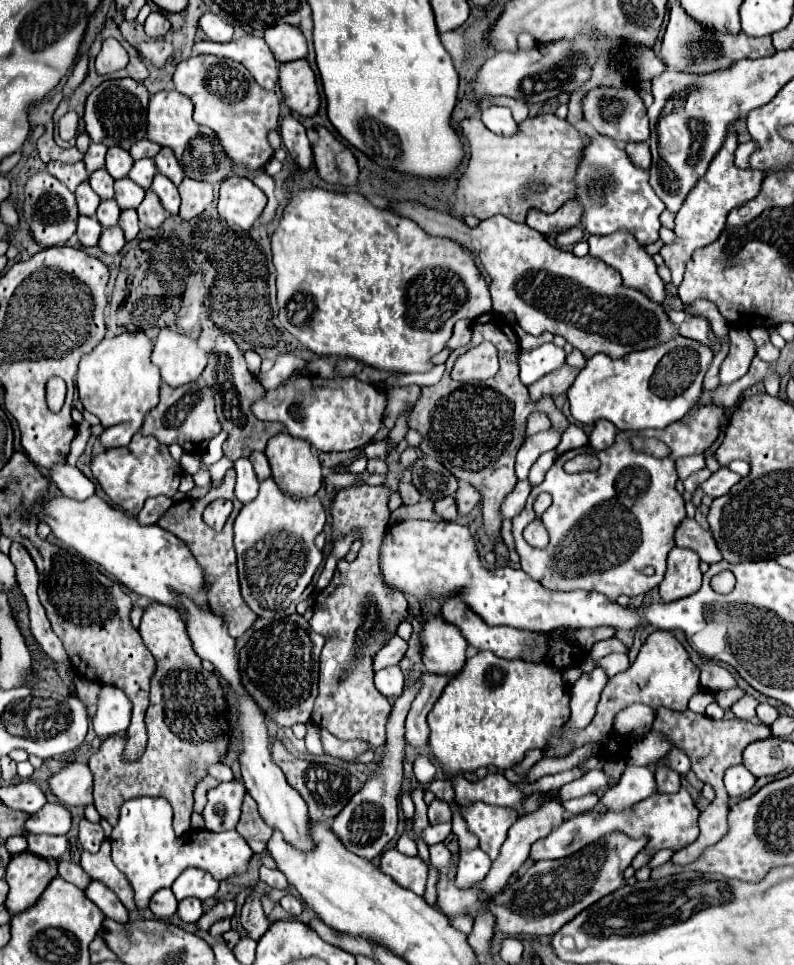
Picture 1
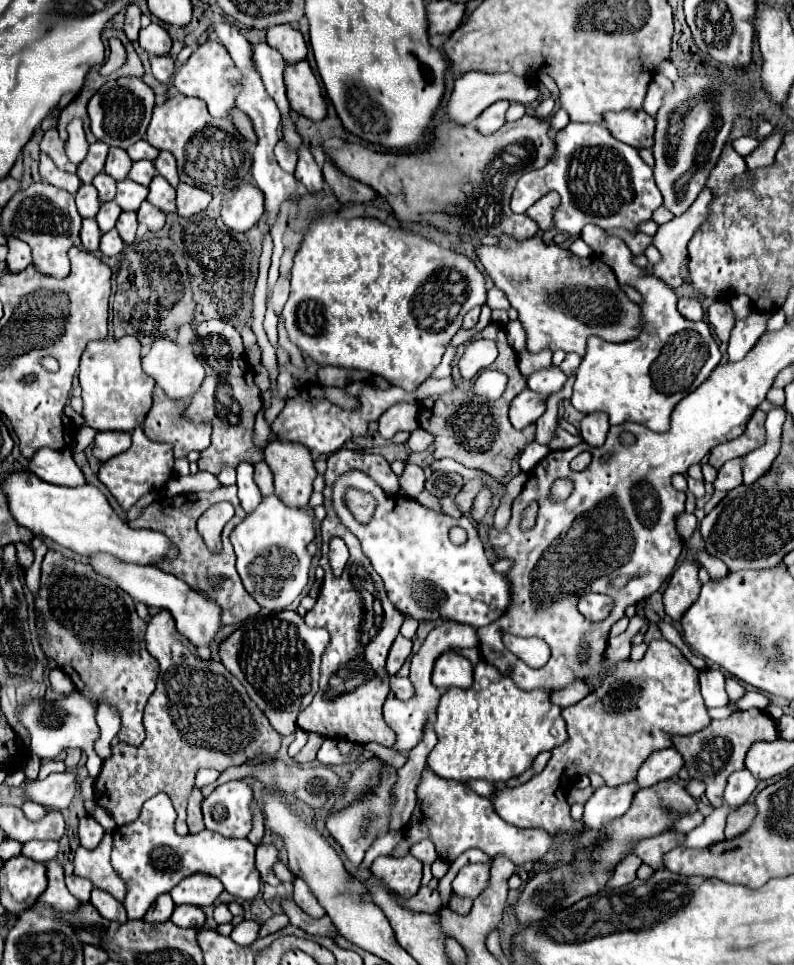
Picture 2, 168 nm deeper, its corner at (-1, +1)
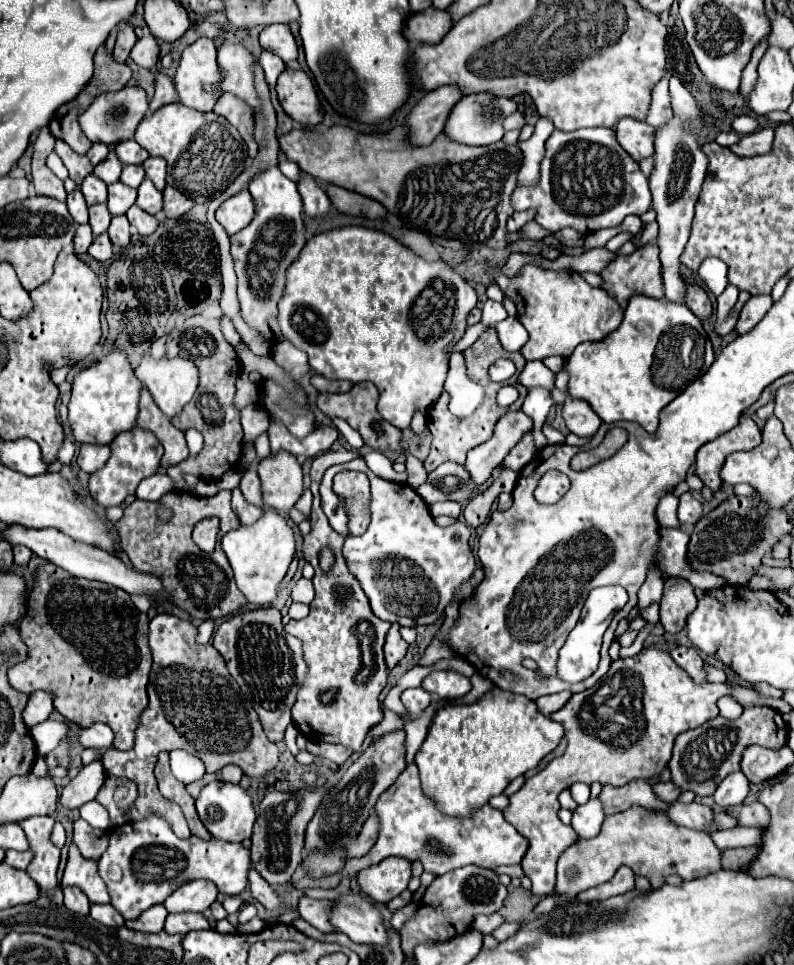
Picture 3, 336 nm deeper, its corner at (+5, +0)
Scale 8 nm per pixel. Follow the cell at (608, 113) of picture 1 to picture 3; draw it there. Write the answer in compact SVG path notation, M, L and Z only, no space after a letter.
M622 118L616 126L616 136L620 146L636 162L650 158L654 154L654 134L656 134L656 128L634 118Z

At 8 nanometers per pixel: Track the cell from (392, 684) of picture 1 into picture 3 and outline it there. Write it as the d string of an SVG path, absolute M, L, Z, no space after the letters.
M410 688L402 692L402 704L412 718L418 718L432 702L432 696L424 688Z

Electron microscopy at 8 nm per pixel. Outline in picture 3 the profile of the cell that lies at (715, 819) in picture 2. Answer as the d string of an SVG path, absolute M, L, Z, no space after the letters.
M734 772L734 774L726 776L718 784L718 788L716 788L716 792L714 792L712 798L714 798L714 802L718 806L730 808L730 806L736 806L736 804L744 802L744 798L748 794L748 786L750 786L748 778L742 772Z

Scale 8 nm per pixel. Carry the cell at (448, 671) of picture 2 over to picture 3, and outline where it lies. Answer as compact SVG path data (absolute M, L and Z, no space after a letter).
M442 670L442 672L432 672L430 676L424 678L422 688L430 694L438 694L444 700L454 700L462 698L472 690L472 684L466 676L452 672L452 670Z

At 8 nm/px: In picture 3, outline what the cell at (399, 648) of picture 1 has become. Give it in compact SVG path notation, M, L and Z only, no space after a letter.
M392 624L392 628L388 630L388 636L386 636L386 644L384 644L384 656L386 656L386 664L388 668L394 668L398 660L404 658L406 650L408 650L408 644L402 640L400 636L400 626L398 624Z

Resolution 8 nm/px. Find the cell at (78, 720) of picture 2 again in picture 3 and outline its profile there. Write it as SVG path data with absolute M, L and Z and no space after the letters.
M92 724L90 728L84 728L80 732L80 744L84 748L94 748L94 750L106 750L114 742L114 732L106 724Z

